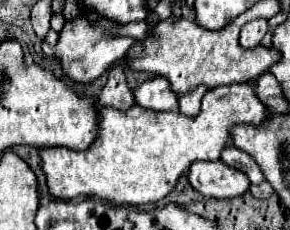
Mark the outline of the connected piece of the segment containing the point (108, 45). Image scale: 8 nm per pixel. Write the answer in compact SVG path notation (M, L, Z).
M73 18L73 20L65 22L55 48L51 48L47 42L42 42L41 48L44 56L57 57L61 60L63 70L71 80L93 82L107 68L121 62L127 56L127 52L131 50L133 44L135 44L135 38L129 38L129 36L125 36L125 38L107 38L101 30L93 30L89 26L87 18Z

